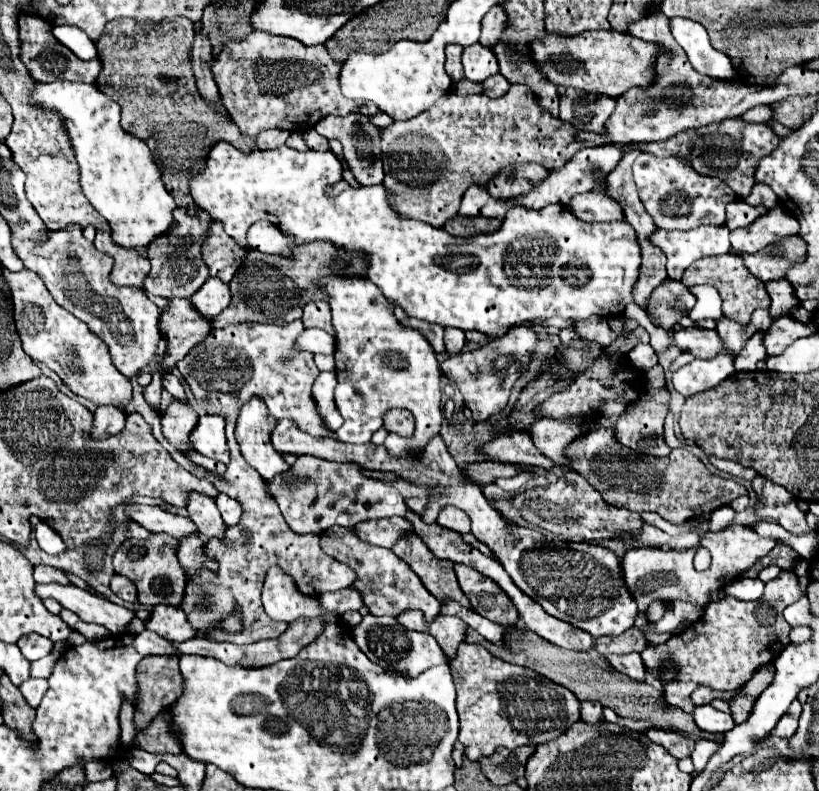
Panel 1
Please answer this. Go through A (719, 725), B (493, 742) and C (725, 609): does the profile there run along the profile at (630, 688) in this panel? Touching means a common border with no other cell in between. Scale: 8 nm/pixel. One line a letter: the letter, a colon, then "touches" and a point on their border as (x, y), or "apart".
A: touches (701, 729)
B: touches (536, 671)
C: touches (674, 707)

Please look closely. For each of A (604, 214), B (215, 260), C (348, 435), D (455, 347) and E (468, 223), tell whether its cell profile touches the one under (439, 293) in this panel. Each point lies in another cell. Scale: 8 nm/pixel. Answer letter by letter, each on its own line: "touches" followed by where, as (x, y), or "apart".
A: touches (590, 221)
B: touches (229, 235)
C: touches (380, 290)
D: touches (455, 327)
E: touches (470, 236)

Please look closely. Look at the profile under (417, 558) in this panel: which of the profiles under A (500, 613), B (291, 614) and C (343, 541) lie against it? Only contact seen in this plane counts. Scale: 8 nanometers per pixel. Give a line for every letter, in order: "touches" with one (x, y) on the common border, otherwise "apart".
A: touches (461, 587)
B: apart
C: touches (417, 576)

